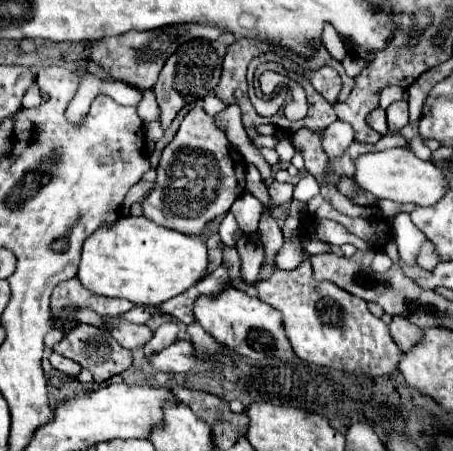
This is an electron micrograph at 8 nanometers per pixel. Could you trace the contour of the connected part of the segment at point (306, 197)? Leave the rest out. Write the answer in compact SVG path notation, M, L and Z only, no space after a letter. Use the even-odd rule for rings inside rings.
M308 175L308 177L304 177L298 185L296 185L296 189L294 189L294 199L298 199L298 201L310 201L312 197L316 197L320 193L320 185L316 183L316 179L312 177L312 175Z

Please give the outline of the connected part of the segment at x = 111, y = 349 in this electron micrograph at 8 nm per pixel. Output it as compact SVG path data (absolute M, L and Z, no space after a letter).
M94 325L74 327L70 333L64 335L64 339L60 343L54 345L54 351L60 353L62 357L68 357L68 359L80 363L84 369L88 369L92 373L94 381L98 381L98 383L126 371L132 365L132 353L128 349L124 349L106 329L100 329Z

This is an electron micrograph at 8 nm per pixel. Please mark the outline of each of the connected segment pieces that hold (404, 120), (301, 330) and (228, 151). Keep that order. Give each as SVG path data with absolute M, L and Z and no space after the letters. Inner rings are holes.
M396 101L386 109L388 115L388 131L398 133L404 125L408 125L408 101Z
M304 255L304 261L292 271L274 265L270 279L260 279L254 287L258 299L282 313L284 331L300 359L370 377L392 375L398 369L402 351L392 343L386 323L368 311L364 299L334 283L312 279L312 263L308 255Z
M200 105L184 117L172 143L164 147L156 171L156 187L144 197L142 213L154 223L186 235L200 235L210 221L228 213L246 187L244 157Z

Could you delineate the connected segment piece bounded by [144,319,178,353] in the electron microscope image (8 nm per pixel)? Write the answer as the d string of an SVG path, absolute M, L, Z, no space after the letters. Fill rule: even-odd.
M170 319L170 321L162 323L162 325L156 329L150 345L144 349L144 353L154 353L154 351L158 351L158 349L164 349L164 347L172 345L172 343L178 339L176 335L178 335L178 323L176 323L176 321Z

